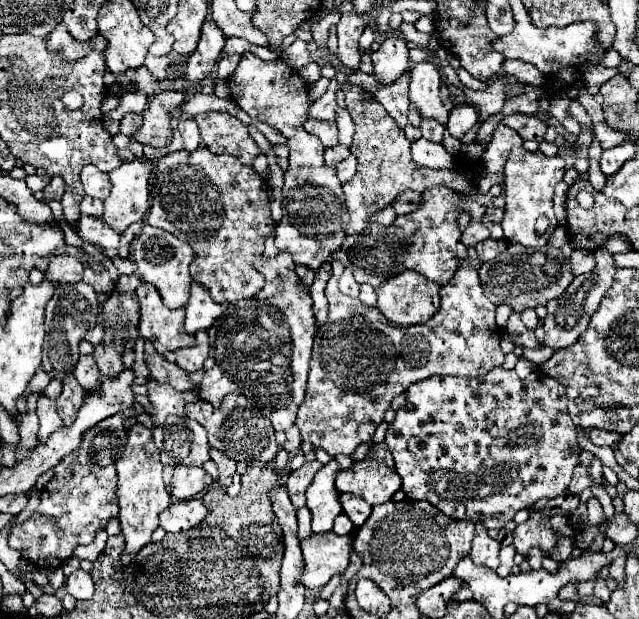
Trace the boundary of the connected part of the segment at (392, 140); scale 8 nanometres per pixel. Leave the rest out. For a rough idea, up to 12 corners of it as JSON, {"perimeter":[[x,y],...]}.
{"perimeter":[[345,84],[355,176],[343,184],[347,234],[405,190],[477,194],[463,170],[415,164],[411,142],[377,100]]}

